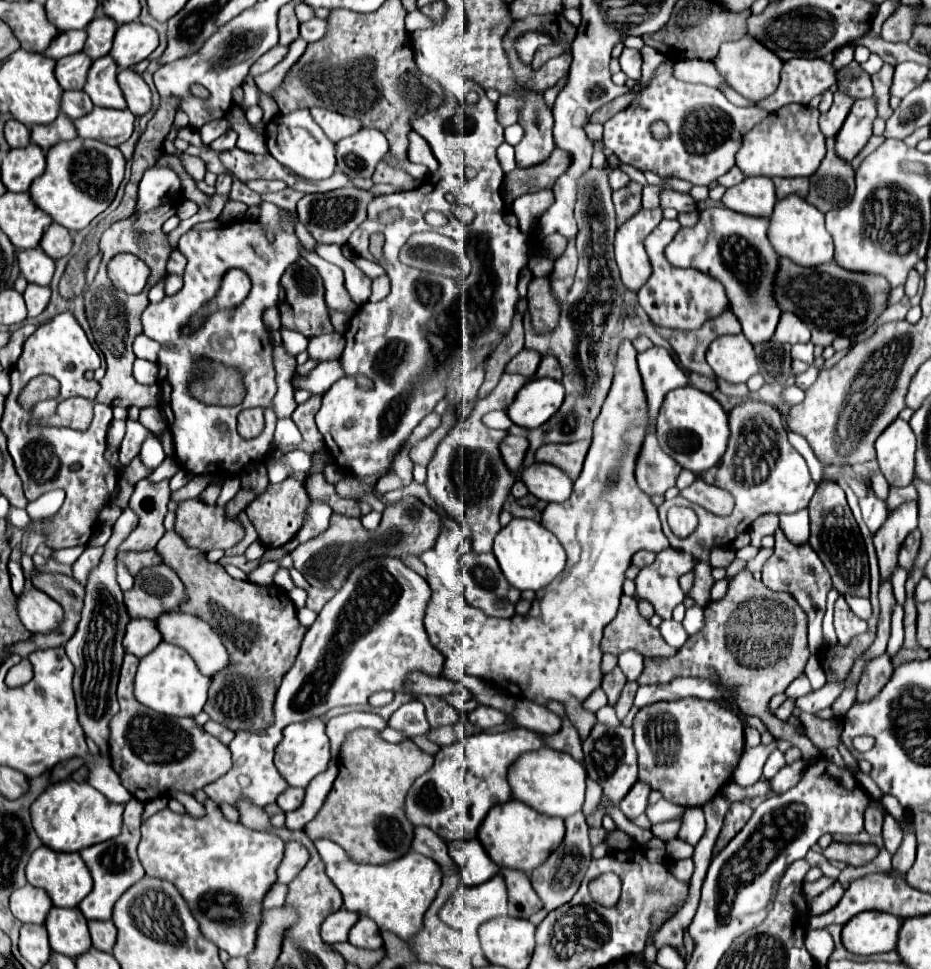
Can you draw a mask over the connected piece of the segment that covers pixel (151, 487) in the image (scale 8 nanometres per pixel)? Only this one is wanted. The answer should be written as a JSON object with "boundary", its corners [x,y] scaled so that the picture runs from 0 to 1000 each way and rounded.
{"boundary":[[[180,495],[163,499],[163,497],[148,497],[144,504],[144,510],[140,514],[140,524],[148,530],[150,539],[146,547],[140,551],[140,555],[129,563],[129,568],[163,568],[170,557],[176,553],[174,537],[180,528],[180,516],[183,516],[183,504]]]}

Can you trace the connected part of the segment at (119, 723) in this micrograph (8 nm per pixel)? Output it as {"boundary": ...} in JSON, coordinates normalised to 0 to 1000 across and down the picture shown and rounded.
{"boundary":[[[144,675],[133,677],[127,706],[129,735],[118,745],[120,793],[127,797],[133,813],[144,824],[159,828],[185,813],[206,819],[208,815],[219,813],[234,801],[243,799],[249,793],[247,772],[223,757],[219,751],[215,751],[208,741],[174,739],[172,735],[148,727],[142,710],[148,685],[150,679],[146,679]]]}

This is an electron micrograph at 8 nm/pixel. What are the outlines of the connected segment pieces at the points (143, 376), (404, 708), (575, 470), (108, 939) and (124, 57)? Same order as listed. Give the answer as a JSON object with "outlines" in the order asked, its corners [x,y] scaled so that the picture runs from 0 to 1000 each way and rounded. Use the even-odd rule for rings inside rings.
{"outlines":[[[[159,372],[144,374],[144,390],[155,396],[165,396],[170,392],[170,378]]],[[[449,722],[432,727],[417,743],[417,749],[432,755],[436,762],[453,760],[462,753],[462,748],[456,739],[456,731]]],[[[623,454],[614,458],[584,458],[578,462],[576,477],[589,477],[606,485],[612,495],[619,495],[625,485],[625,477],[629,473],[629,466],[634,462],[634,454]]],[[[95,951],[97,966],[99,966],[99,976],[110,980],[110,982],[120,982],[125,974],[125,964],[127,960],[122,958],[122,951]]],[[[137,23],[127,27],[118,58],[129,70],[140,70],[157,62],[170,50],[170,45],[170,33],[163,27],[153,23]]]]}

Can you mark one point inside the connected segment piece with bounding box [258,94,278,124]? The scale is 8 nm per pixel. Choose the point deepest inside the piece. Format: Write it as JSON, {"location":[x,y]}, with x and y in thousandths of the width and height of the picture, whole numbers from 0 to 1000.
{"location":[290,112]}

